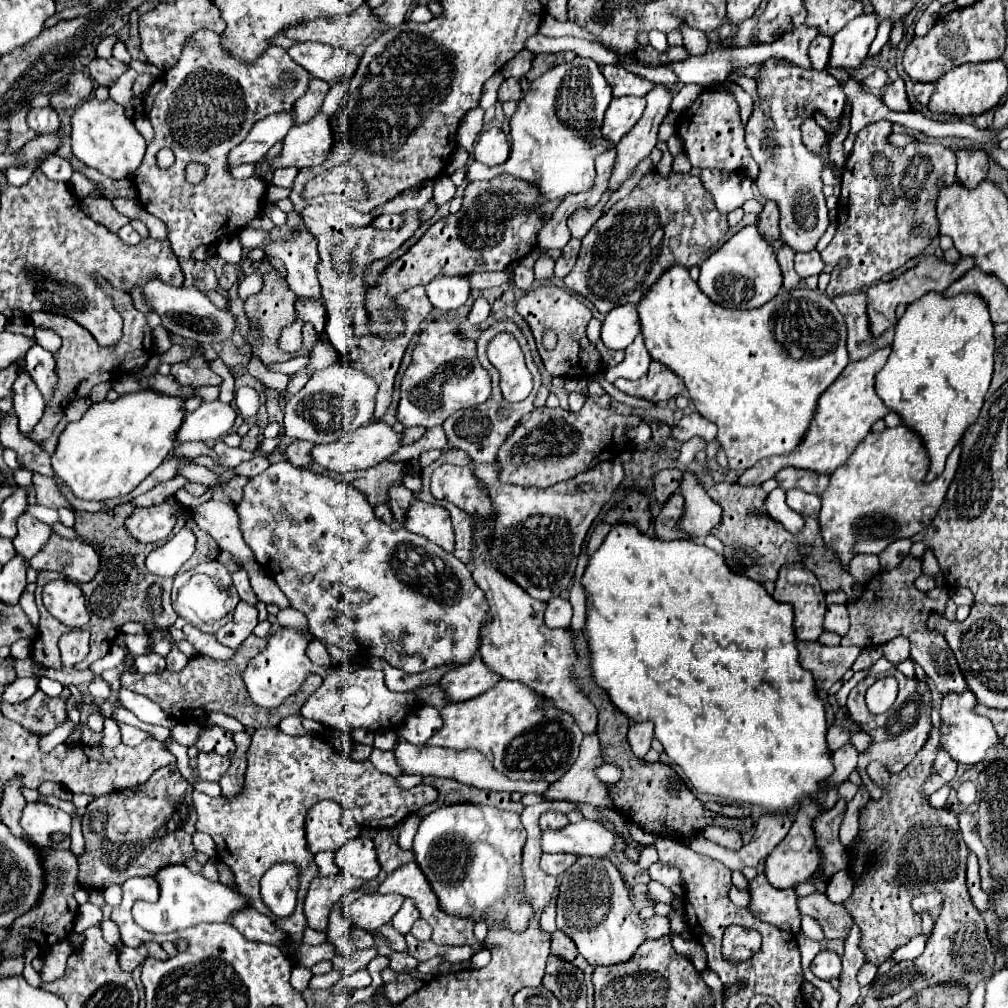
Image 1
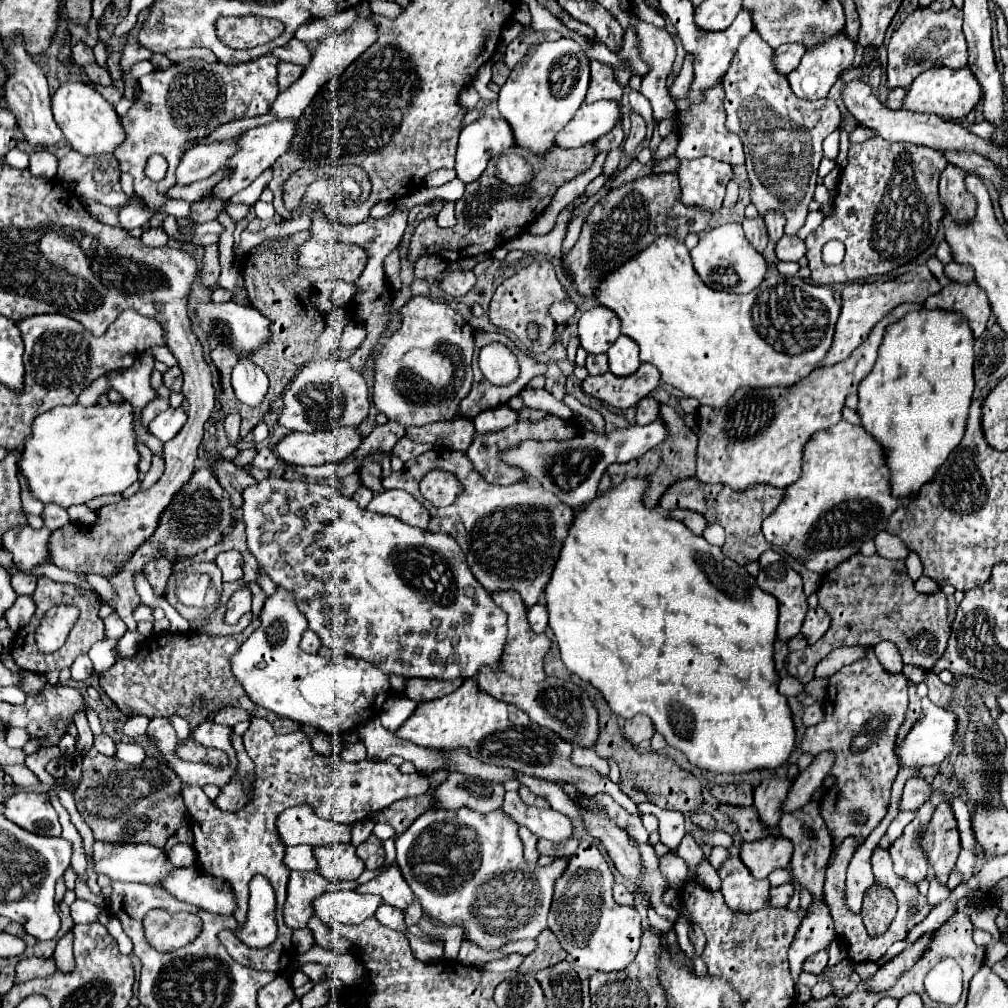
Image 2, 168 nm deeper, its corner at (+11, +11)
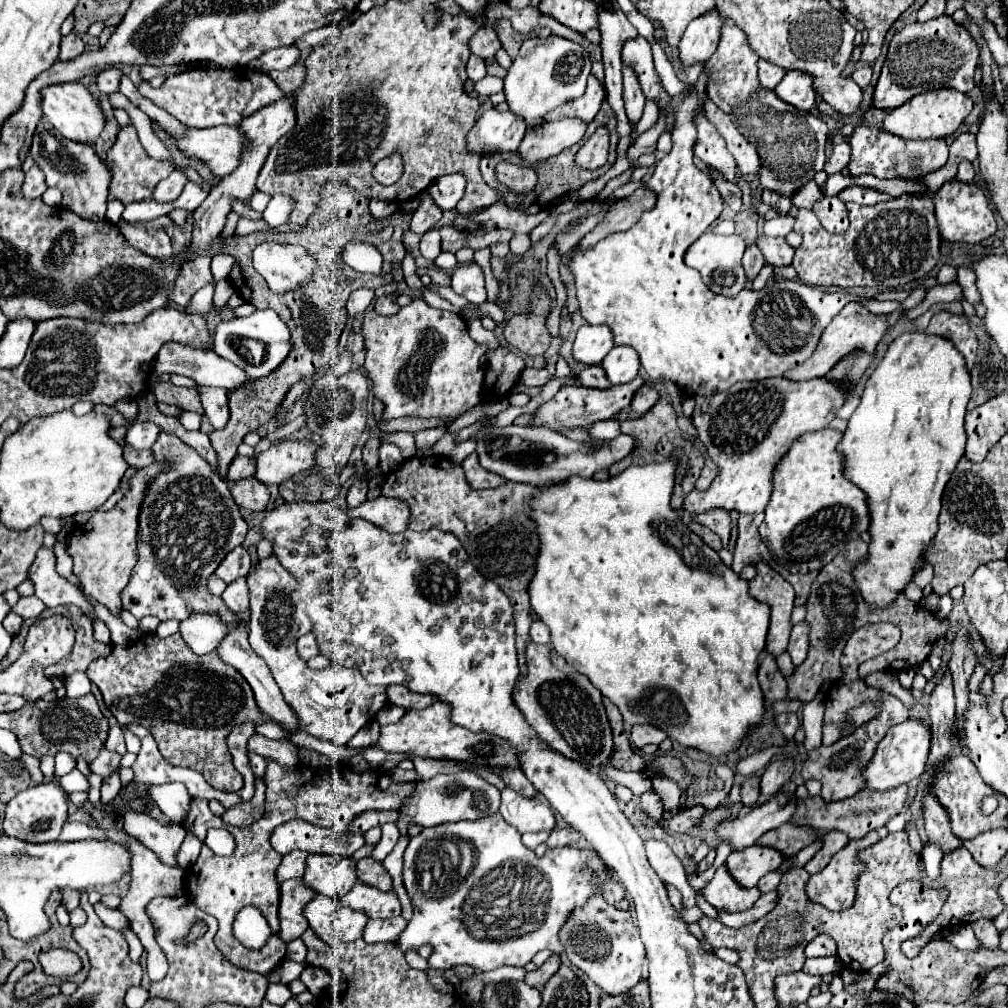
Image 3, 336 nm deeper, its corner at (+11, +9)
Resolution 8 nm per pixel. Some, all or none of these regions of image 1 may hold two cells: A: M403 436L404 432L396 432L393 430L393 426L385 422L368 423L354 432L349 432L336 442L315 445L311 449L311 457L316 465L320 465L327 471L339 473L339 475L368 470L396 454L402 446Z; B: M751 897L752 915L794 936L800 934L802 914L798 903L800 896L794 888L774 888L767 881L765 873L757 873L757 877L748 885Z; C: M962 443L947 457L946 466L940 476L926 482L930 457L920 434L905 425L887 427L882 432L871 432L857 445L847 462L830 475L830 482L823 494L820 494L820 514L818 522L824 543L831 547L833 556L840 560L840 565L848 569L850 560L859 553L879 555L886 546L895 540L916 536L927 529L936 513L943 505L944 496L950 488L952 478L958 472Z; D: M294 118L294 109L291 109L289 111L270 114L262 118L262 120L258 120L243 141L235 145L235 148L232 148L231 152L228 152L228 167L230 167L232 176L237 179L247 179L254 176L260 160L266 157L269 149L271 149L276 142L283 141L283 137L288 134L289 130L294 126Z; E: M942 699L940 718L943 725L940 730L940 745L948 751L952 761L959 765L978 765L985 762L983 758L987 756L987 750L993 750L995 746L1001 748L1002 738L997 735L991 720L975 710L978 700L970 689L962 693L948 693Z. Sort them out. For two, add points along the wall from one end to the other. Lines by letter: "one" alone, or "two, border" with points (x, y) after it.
A: one
B: one
C: one
D: two, border (258, 164), (256, 162), (244, 162), (230, 169)
E: one

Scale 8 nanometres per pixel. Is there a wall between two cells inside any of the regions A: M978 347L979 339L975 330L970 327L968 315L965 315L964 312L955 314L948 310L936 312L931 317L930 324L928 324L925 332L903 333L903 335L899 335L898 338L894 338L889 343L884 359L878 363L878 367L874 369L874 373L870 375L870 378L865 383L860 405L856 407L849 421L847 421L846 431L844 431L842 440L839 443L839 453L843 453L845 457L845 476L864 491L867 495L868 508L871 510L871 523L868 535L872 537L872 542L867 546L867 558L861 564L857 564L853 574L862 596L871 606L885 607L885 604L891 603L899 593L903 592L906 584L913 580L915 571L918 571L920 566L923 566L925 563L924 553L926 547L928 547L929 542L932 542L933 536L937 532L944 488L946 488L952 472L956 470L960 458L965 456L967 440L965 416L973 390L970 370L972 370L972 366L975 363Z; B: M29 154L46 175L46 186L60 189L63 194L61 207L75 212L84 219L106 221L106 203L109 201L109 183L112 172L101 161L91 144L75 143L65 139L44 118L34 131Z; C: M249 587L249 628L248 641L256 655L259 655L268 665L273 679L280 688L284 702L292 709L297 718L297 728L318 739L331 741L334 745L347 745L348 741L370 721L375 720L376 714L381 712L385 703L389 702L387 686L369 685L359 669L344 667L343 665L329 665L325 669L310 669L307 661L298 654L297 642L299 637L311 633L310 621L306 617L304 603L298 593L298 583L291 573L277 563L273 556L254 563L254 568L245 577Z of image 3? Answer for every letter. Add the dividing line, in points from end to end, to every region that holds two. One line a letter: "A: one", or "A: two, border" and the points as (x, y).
A: two, border (924, 332), (948, 338), (963, 356), (965, 365), (969, 370)
B: one
C: one

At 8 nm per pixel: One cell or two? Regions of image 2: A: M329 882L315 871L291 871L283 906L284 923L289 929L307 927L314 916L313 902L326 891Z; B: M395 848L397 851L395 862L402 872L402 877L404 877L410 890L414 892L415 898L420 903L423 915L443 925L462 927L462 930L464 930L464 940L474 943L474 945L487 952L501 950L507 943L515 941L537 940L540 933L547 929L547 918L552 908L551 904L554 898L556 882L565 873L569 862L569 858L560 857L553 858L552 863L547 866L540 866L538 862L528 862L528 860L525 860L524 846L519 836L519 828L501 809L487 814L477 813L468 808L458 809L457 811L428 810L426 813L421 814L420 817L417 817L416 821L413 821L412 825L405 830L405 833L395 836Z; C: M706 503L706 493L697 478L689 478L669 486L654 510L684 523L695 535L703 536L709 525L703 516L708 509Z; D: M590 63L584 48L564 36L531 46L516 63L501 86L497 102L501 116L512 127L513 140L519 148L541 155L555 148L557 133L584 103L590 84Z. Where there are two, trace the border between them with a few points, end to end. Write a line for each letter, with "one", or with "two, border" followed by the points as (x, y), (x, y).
A: one
B: one
C: two, border (668, 514), (673, 508), (685, 508), (699, 512), (702, 516)
D: one

